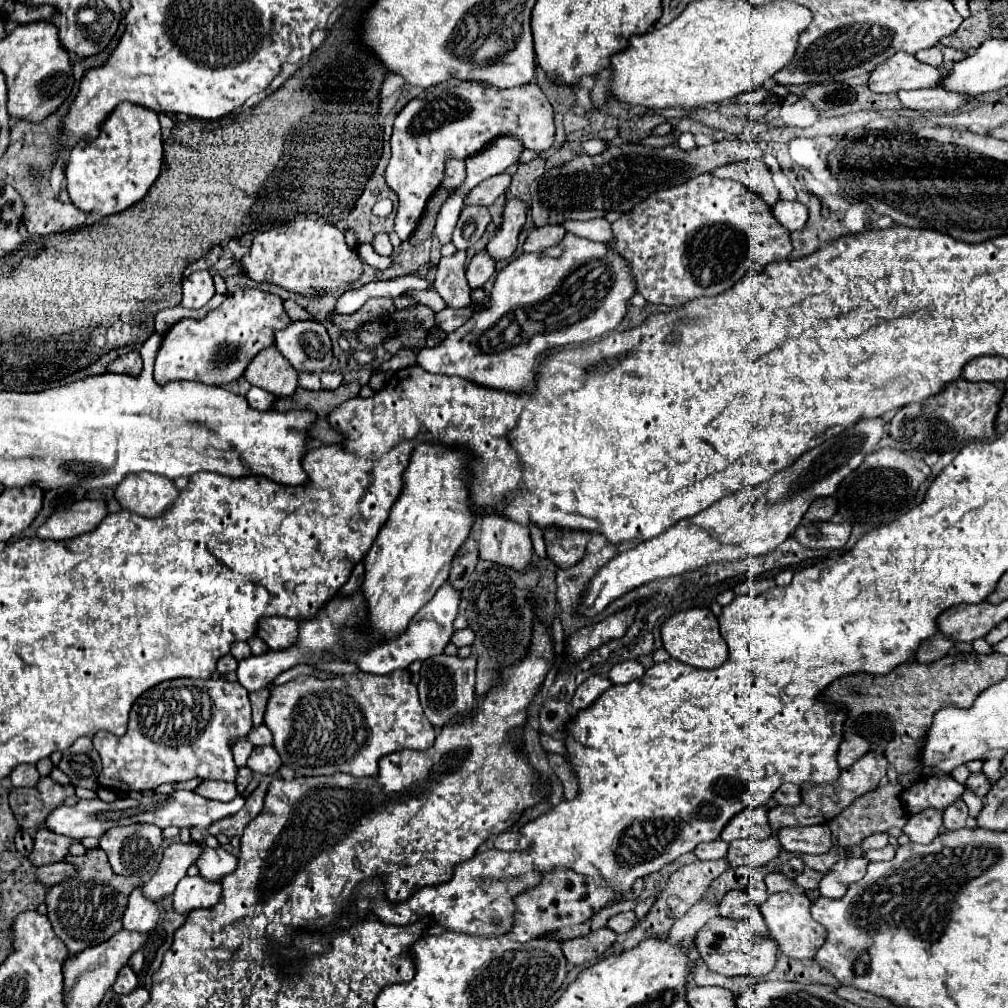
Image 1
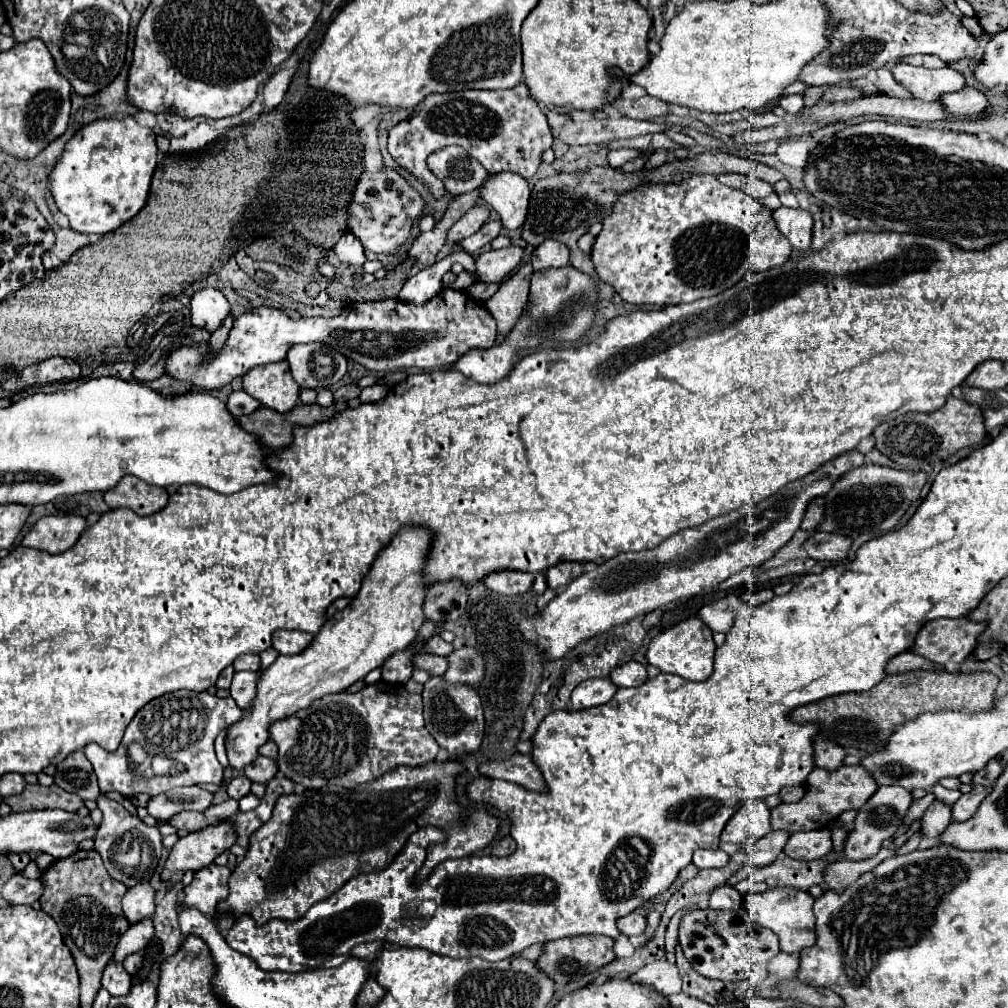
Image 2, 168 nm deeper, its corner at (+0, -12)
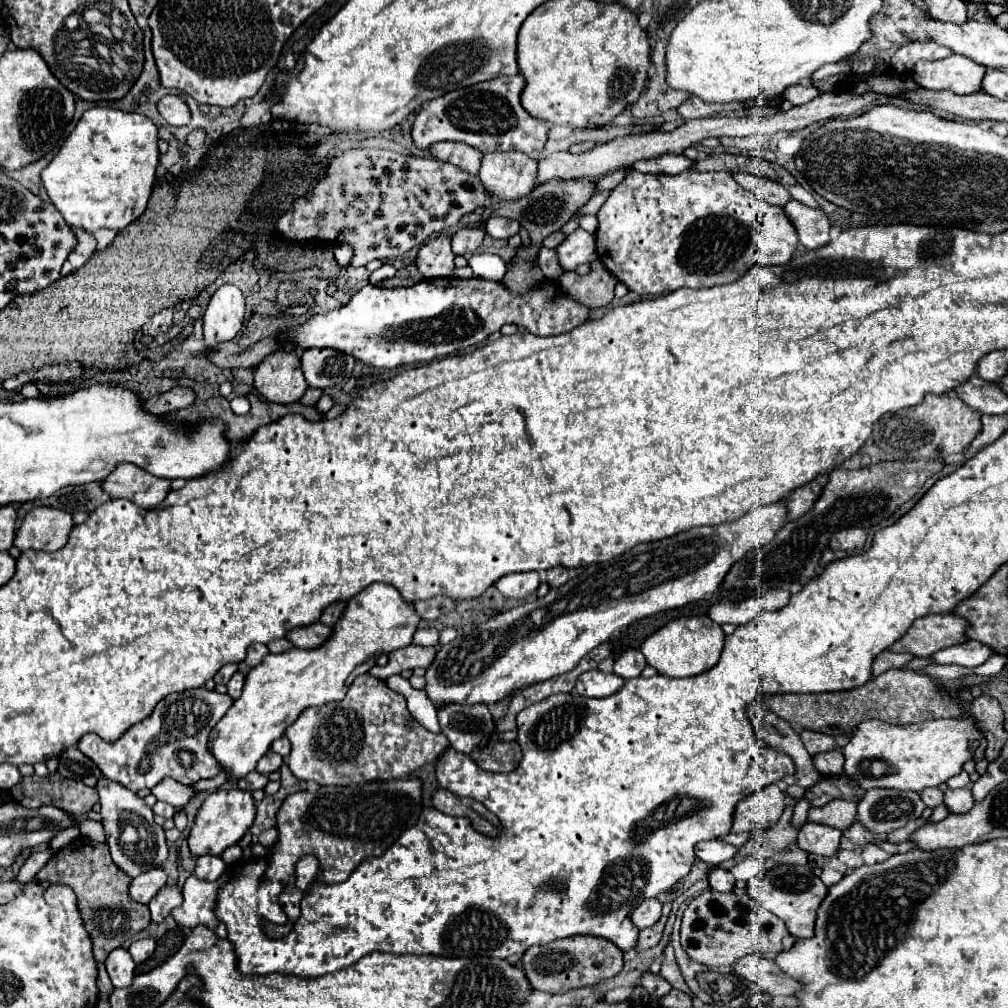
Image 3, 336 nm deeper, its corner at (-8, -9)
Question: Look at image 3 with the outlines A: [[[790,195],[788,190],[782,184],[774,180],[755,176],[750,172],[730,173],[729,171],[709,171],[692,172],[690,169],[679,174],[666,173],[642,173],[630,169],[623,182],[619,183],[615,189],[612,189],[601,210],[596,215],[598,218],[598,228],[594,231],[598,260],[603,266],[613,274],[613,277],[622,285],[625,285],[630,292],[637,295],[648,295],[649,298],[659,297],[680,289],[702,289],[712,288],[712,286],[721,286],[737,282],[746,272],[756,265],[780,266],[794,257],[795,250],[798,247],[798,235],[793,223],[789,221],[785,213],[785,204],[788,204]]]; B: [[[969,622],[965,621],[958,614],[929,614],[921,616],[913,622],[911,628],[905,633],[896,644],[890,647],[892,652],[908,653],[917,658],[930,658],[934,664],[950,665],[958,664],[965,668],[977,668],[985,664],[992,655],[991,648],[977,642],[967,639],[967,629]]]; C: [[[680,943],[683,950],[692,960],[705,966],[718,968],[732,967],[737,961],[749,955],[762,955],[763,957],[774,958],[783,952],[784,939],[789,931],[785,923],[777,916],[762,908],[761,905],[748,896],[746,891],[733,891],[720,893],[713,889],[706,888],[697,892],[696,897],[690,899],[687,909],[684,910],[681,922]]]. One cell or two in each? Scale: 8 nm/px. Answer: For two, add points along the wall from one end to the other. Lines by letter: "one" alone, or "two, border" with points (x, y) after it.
A: two, border (732, 173), (732, 177), (740, 185), (762, 199), (783, 207)
B: two, border (967, 641), (951, 647), (945, 647), (930, 657)
C: one

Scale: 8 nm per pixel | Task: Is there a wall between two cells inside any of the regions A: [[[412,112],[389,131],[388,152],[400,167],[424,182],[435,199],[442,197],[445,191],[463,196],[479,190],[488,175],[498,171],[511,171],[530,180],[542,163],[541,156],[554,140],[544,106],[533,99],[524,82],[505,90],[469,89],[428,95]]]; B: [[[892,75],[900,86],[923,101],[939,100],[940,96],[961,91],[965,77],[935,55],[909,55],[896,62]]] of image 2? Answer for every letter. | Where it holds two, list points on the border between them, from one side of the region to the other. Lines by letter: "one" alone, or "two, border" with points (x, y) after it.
A: two, border (489, 173), (457, 144), (439, 148), (425, 161), (427, 168), (442, 183), (446, 190)
B: two, border (901, 61), (929, 68), (947, 66)

